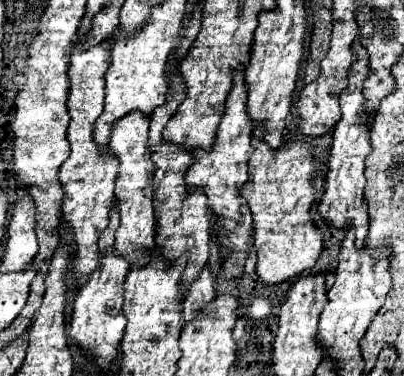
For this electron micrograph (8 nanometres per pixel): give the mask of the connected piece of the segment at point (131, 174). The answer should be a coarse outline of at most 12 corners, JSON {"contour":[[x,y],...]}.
{"contour":[[151,117],[117,119],[109,147],[121,225],[115,253],[155,243]]}

